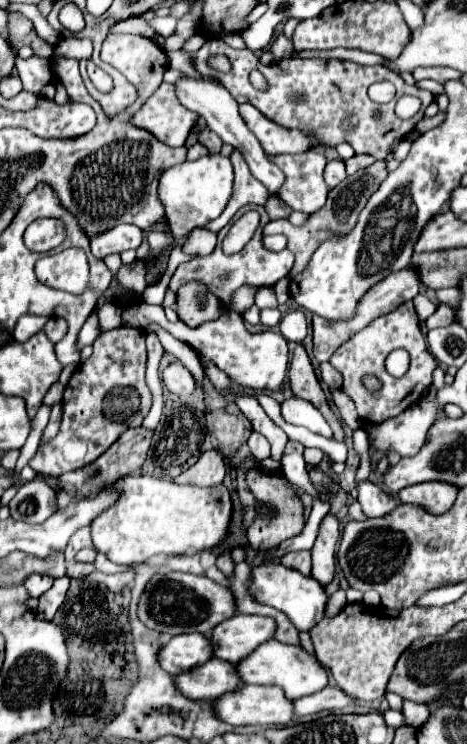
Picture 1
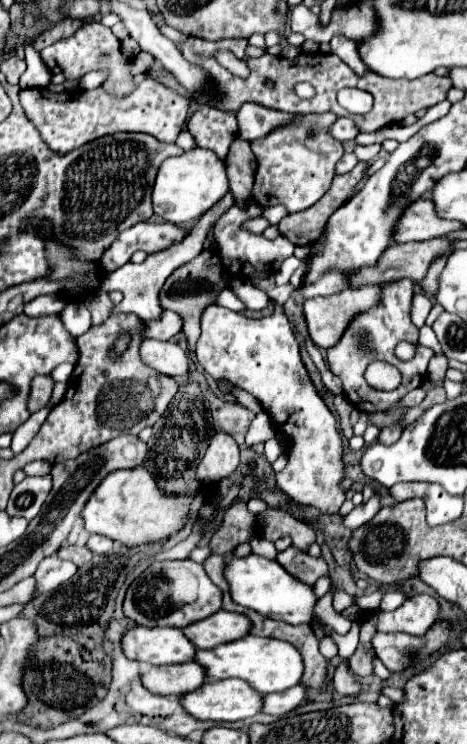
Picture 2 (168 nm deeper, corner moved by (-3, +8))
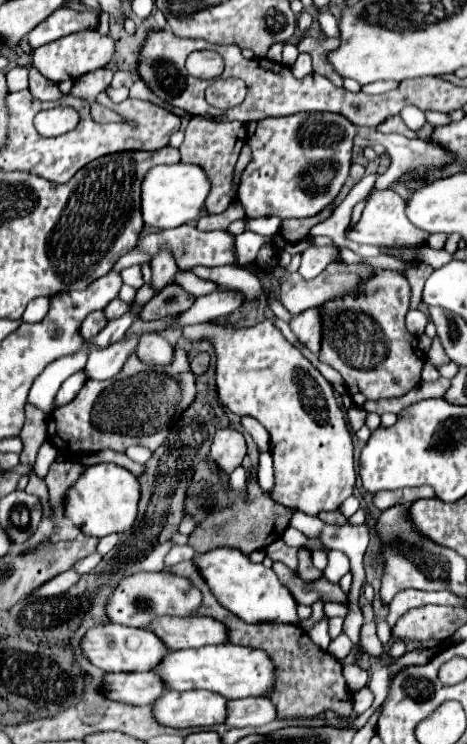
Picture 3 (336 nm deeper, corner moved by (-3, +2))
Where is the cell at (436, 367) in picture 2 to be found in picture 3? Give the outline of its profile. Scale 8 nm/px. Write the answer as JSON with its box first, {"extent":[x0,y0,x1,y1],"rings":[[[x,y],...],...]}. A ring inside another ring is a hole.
{"extent":[426,338,450,368],"rings":[[[434,338],[432,348],[428,350],[426,358],[428,358],[428,362],[432,362],[436,368],[440,368],[442,364],[448,364],[448,362],[450,362],[450,360],[448,360],[448,356],[444,354],[444,348],[440,346],[440,340],[438,340],[438,338]]]}

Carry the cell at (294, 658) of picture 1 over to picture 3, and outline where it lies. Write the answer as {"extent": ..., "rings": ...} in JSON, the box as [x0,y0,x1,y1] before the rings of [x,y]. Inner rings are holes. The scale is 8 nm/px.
{"extent":[156,642,274,700],"rings":[[[230,642],[218,646],[204,646],[198,650],[178,650],[166,656],[156,666],[158,676],[172,690],[194,690],[204,688],[210,692],[218,692],[228,700],[234,698],[268,698],[274,692],[274,666],[270,656],[264,650],[254,650],[246,646],[234,646]]]}

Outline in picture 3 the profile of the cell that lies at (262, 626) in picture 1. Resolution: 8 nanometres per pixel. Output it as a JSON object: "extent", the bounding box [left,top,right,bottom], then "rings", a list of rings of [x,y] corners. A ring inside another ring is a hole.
{"extent":[150,618,226,650],"rings":[[[158,618],[150,624],[150,630],[162,638],[172,650],[202,648],[208,644],[226,644],[226,626],[214,618]]]}

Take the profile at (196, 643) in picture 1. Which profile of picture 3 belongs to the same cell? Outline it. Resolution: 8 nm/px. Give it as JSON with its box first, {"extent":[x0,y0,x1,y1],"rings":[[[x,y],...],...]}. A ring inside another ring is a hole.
{"extent":[82,624,172,672],"rings":[[[106,624],[88,630],[84,642],[82,642],[82,652],[90,662],[104,672],[144,672],[144,670],[154,670],[166,654],[172,654],[172,650],[150,630],[140,630],[140,628],[128,628],[120,624]]]}

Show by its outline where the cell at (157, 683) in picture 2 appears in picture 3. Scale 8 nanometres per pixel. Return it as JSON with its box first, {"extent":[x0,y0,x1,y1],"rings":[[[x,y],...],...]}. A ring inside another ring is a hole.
{"extent":[106,672,166,704],"rings":[[[118,672],[106,676],[106,694],[126,704],[152,704],[166,686],[154,672]]]}

